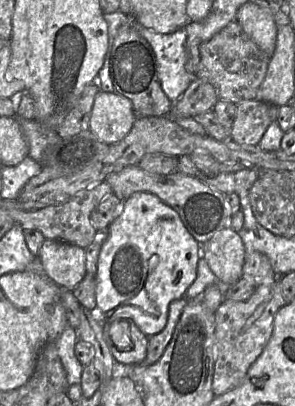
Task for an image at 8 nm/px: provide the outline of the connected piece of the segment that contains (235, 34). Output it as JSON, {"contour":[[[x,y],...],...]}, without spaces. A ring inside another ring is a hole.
{"contour":[[[235,20],[201,44],[200,62],[194,77],[206,79],[215,87],[221,99],[237,104],[256,98],[270,60],[271,56],[262,51]]]}

